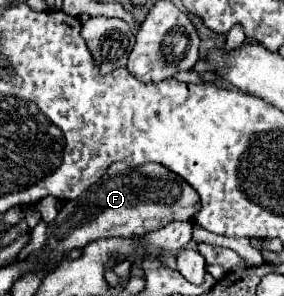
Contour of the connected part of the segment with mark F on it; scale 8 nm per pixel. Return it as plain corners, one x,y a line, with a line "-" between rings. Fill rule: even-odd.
113,163
105,175
91,185
81,197
67,201
47,227
47,245
51,259
45,267
53,267
63,259
63,253
73,247
85,247
93,239
101,237
131,237
145,235
165,227
169,221
193,221
201,209
201,199
193,187
177,173
165,169
159,163
145,163
129,167
125,163

